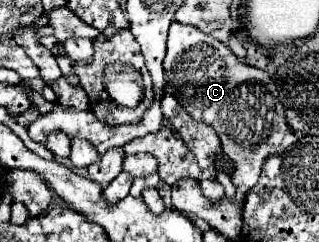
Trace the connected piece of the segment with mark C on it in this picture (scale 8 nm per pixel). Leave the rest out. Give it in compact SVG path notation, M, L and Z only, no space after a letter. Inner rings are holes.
M172 22L168 32L164 74L166 92L174 94L194 120L214 126L224 154L236 162L232 182L236 186L236 198L244 200L248 190L258 182L264 160L282 154L296 142L294 132L286 124L276 82L268 72L240 62L226 44L202 34L196 26L184 26L180 22Z

